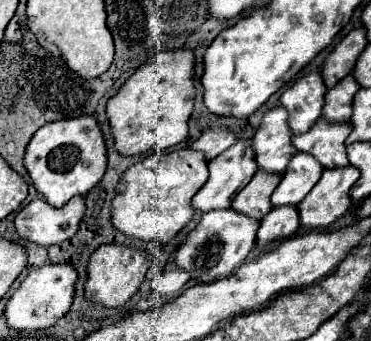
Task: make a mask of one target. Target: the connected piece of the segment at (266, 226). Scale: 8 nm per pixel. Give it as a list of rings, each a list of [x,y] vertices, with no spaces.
[[[276,206],[262,220],[256,236],[256,246],[266,250],[280,236],[292,236],[298,230],[298,210],[296,206]]]

